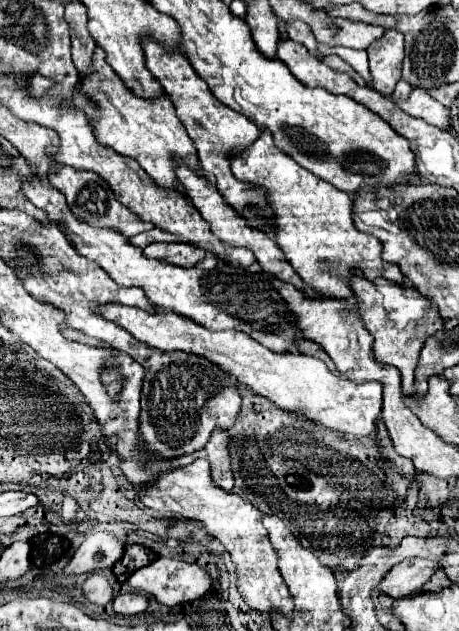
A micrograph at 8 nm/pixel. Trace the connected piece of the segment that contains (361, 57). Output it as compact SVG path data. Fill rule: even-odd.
M321 44L317 46L317 50L319 50L319 54L337 54L337 56L341 56L345 62L349 62L355 68L355 72L359 76L363 76L363 80L367 82L369 88L375 88L373 80L371 80L371 74L369 74L369 64L367 64L367 52L365 50L353 50L353 48L341 48L341 46L327 48L327 46L321 46Z

